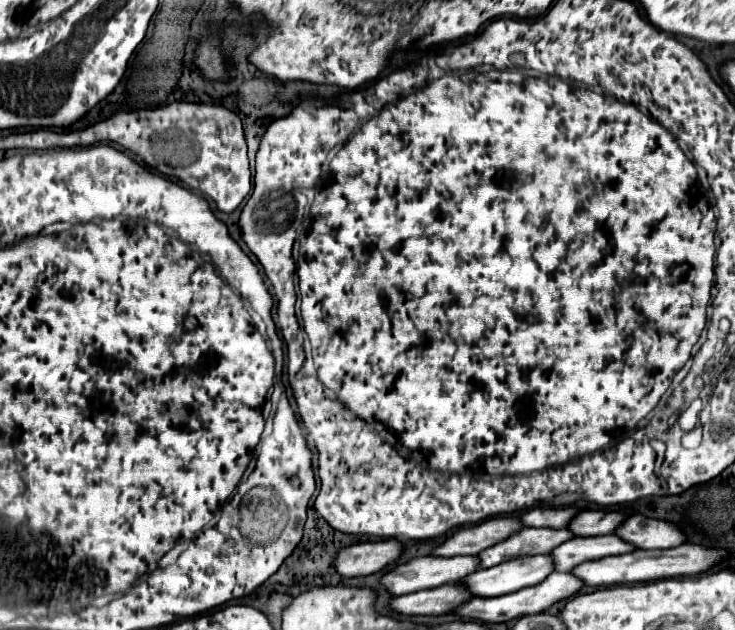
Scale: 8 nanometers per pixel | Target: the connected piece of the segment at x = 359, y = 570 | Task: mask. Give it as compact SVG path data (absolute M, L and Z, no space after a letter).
M367 541L339 549L333 567L341 577L365 577L381 571L393 563L401 553L401 543L389 541Z

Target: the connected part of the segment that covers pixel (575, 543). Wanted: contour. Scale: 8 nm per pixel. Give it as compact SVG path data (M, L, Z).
M603 535L603 537L573 537L561 543L557 549L551 551L555 571L571 571L579 563L603 559L609 555L629 553L635 547L621 541L617 535Z

